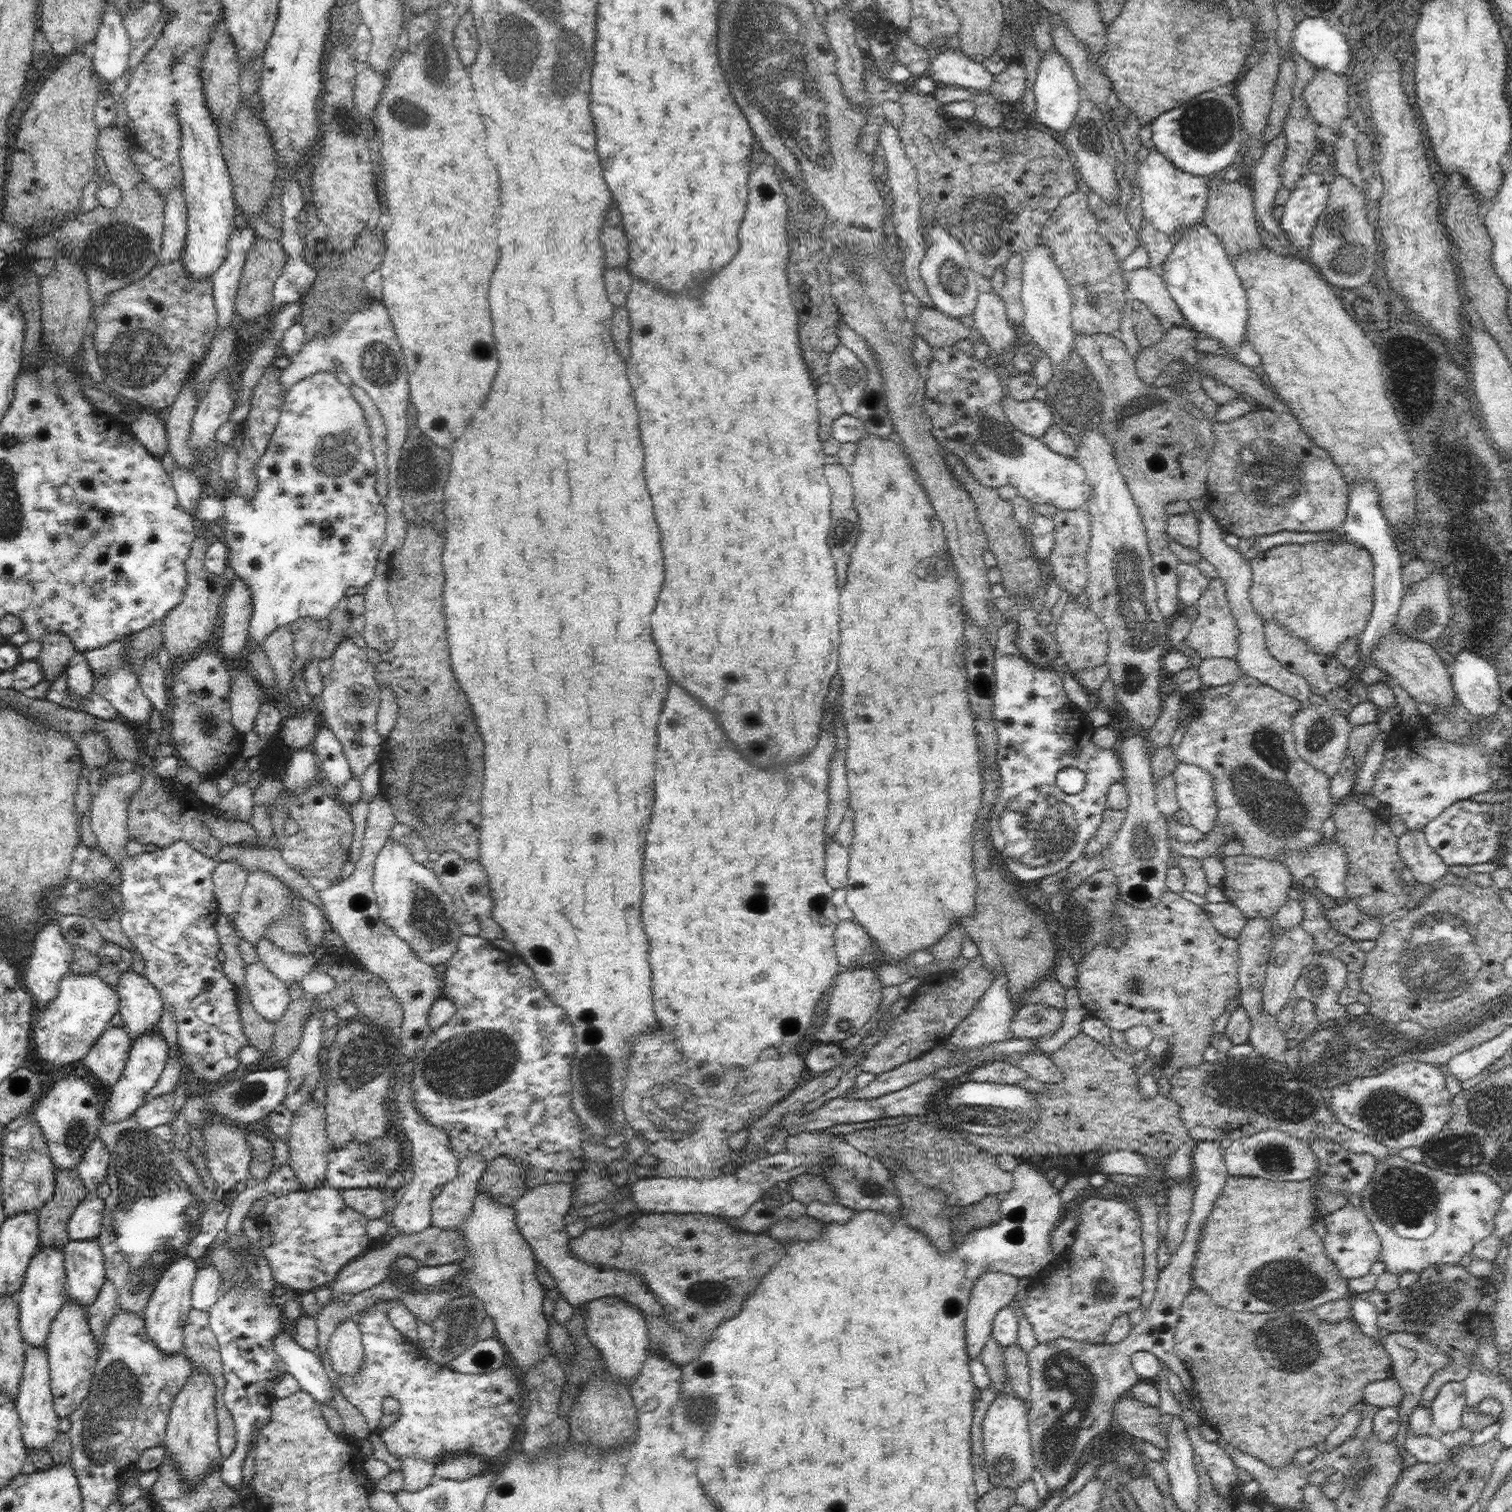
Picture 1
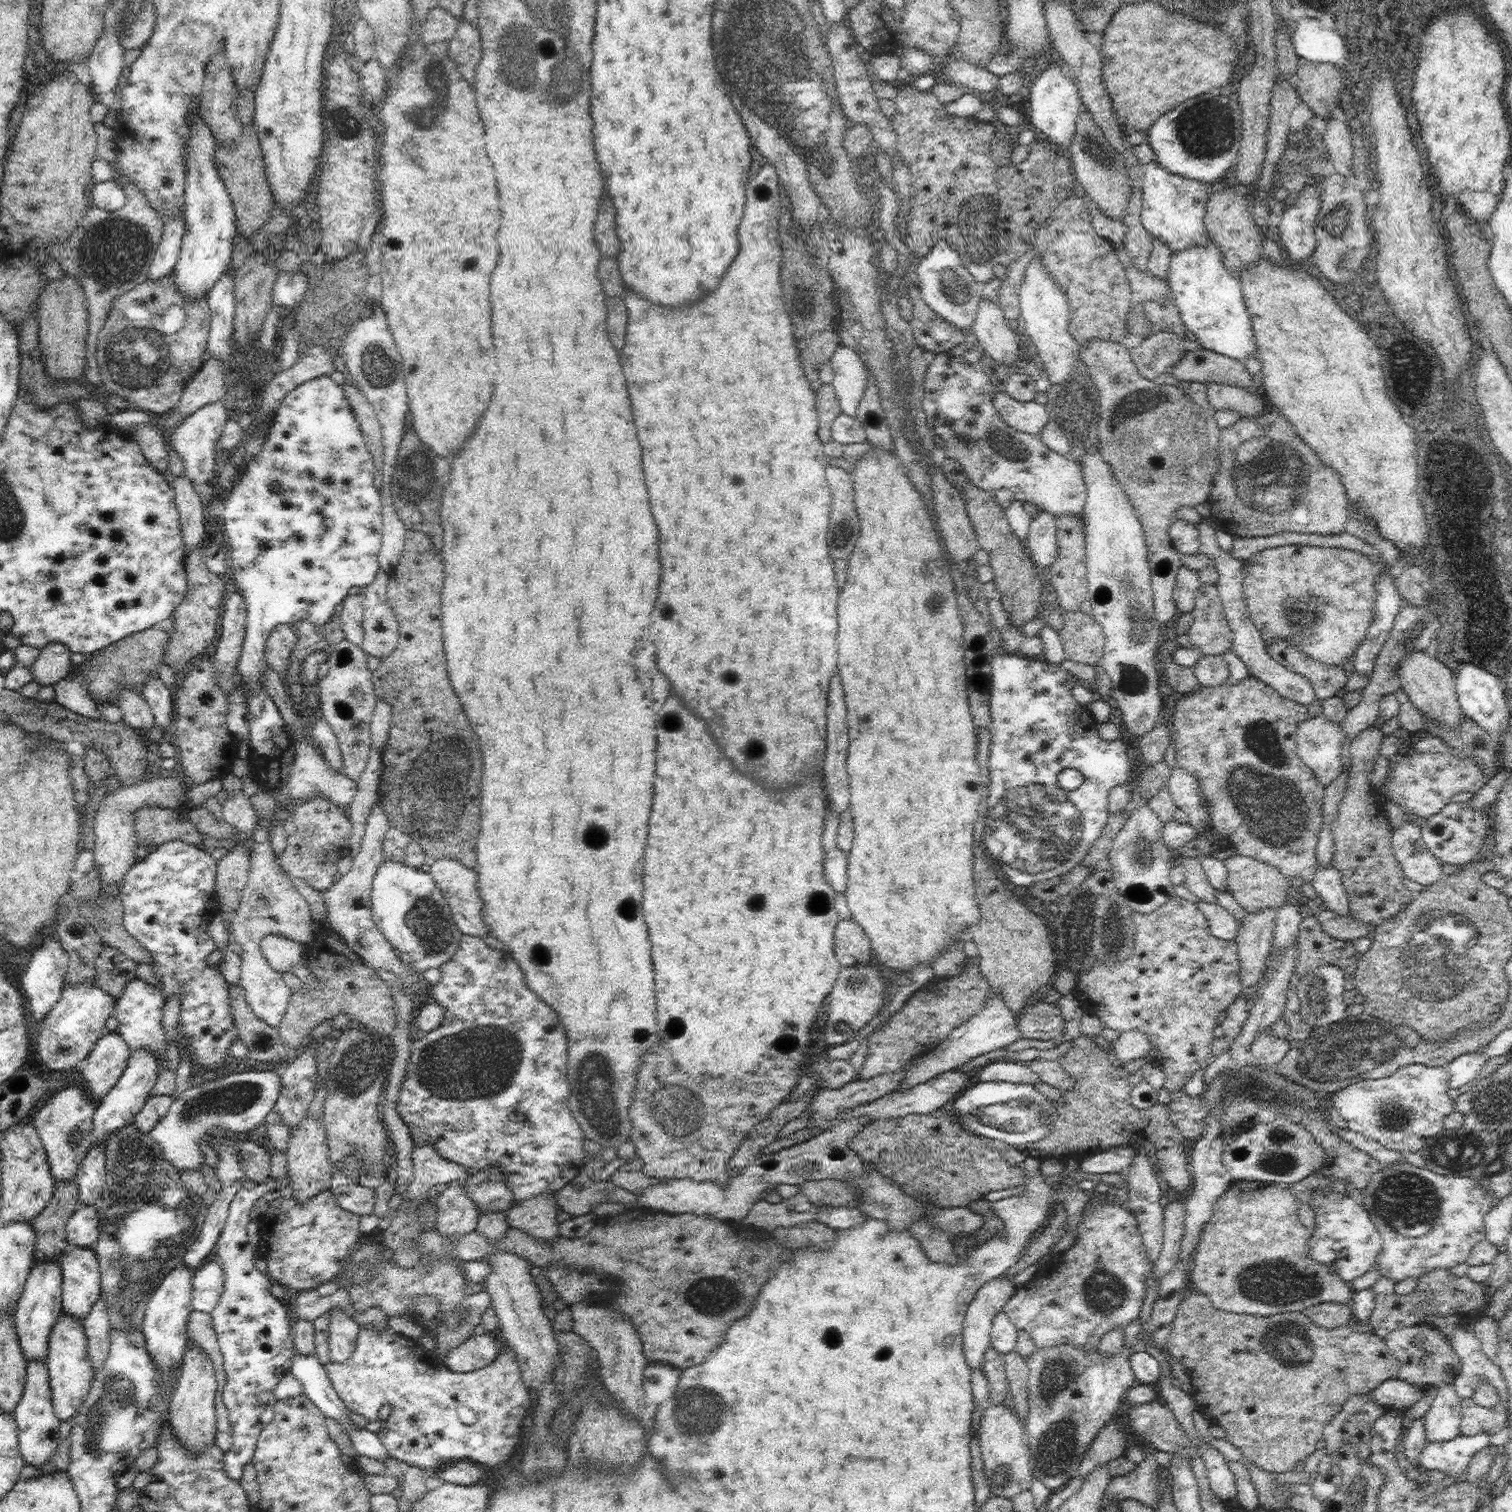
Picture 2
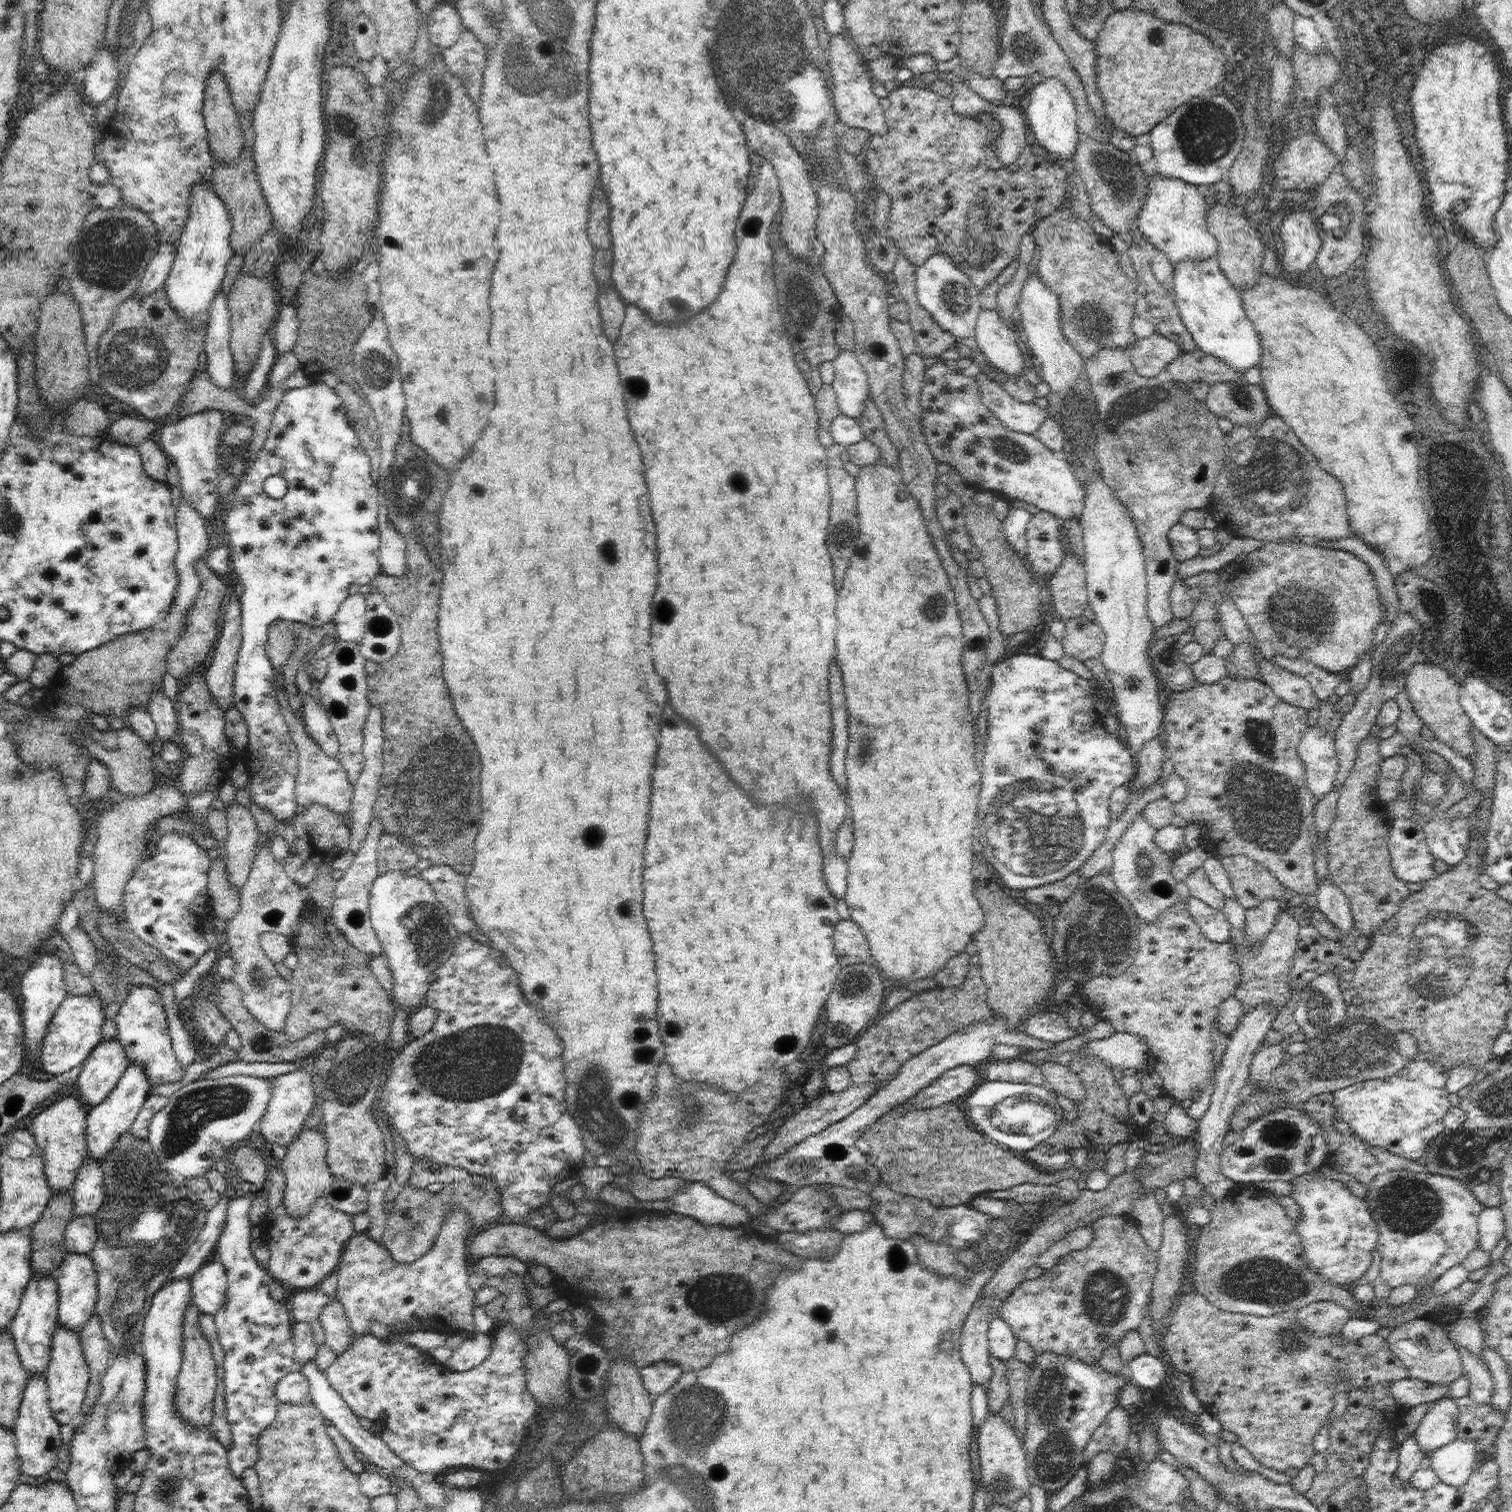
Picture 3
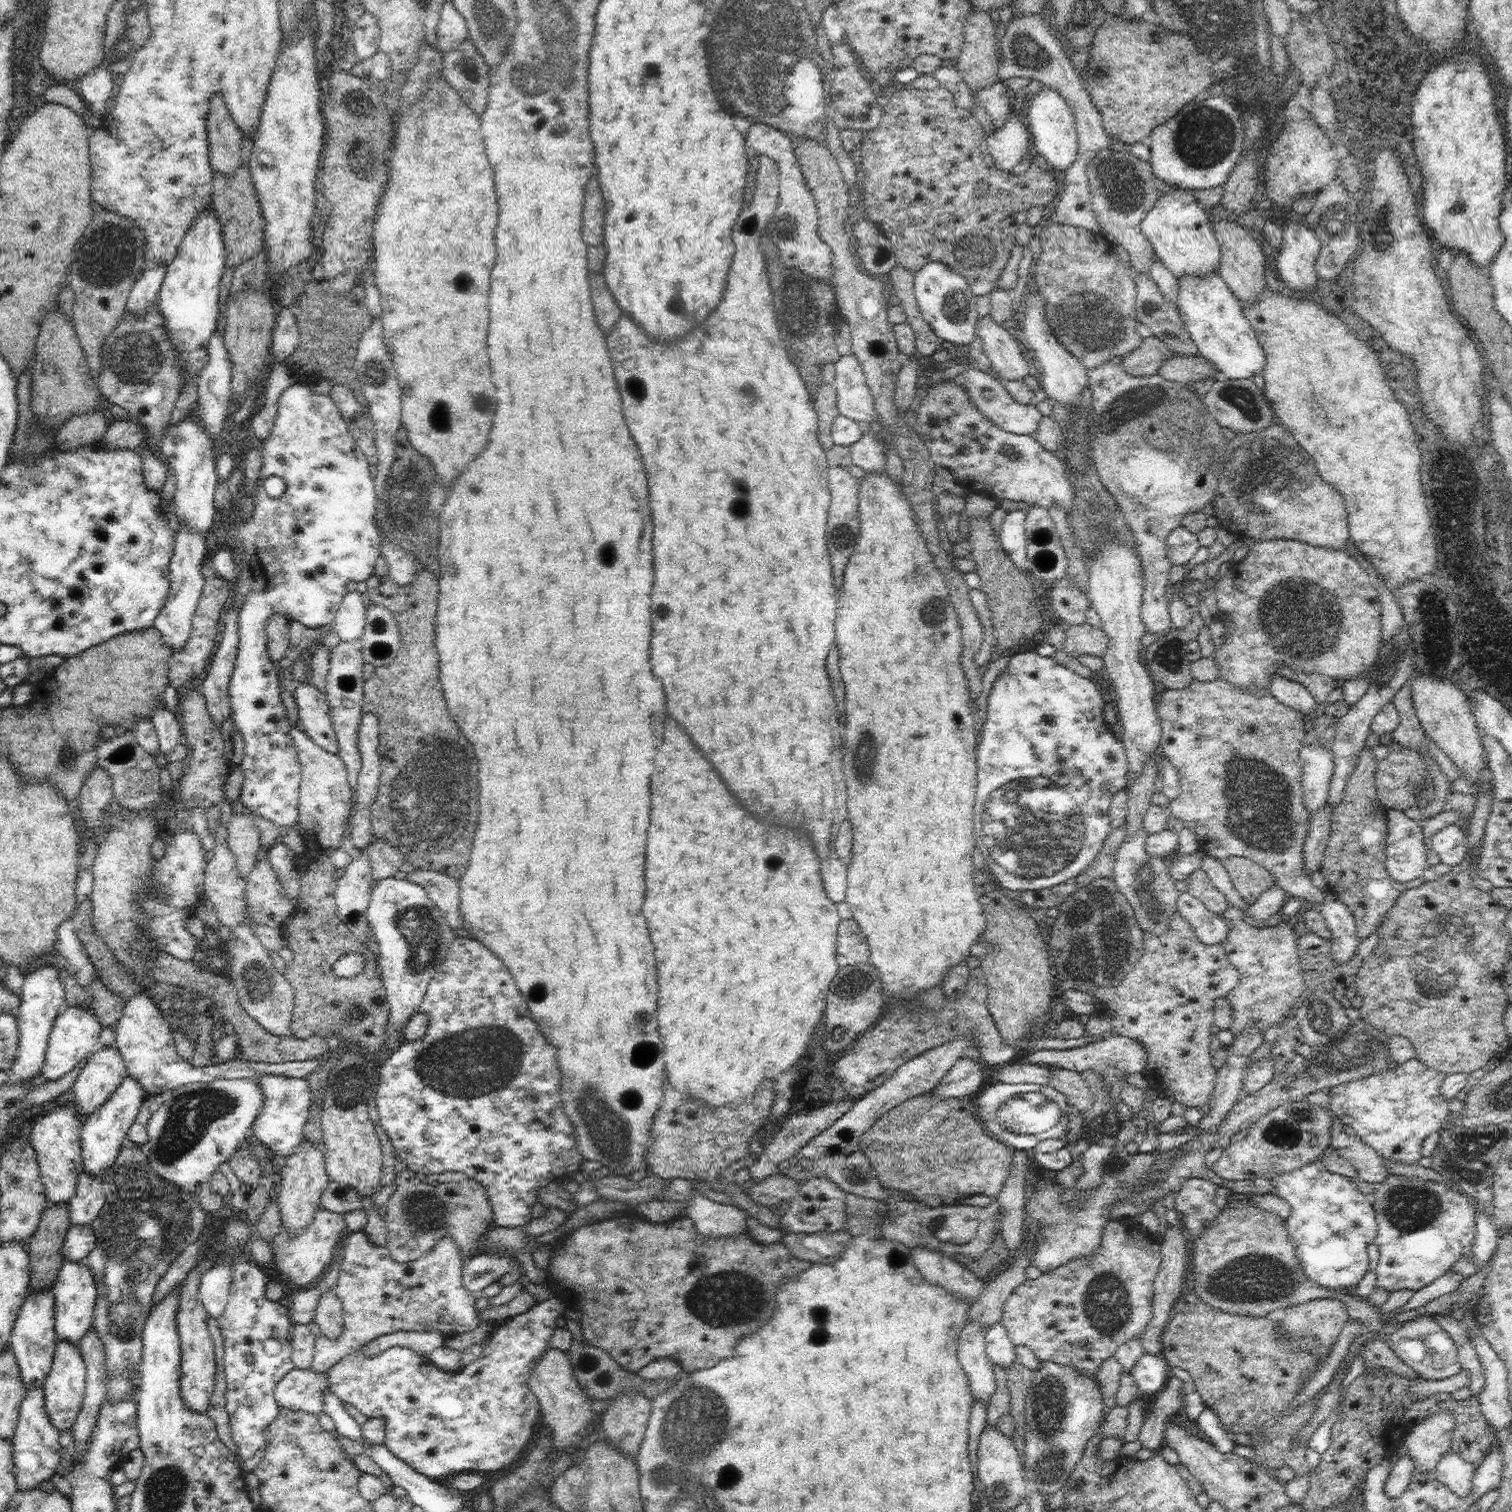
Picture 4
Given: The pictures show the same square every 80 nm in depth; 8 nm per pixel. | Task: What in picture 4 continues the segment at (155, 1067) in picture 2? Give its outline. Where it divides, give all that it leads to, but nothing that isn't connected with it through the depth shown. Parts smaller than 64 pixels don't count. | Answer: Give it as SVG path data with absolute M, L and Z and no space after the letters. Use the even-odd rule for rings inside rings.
M129 1074L124 1077L122 1084L110 1096L104 1105L98 1107L90 1116L83 1118L81 1130L81 1151L83 1170L96 1178L104 1179L106 1170L115 1163L120 1154L121 1147L130 1130L142 1102L148 1094L143 1090L140 1083Z

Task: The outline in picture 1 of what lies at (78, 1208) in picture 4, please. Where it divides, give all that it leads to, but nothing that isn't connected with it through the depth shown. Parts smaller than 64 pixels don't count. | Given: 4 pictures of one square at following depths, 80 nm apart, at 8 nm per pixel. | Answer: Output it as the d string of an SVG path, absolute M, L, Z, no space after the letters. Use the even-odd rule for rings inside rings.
M99 1137L93 1139L88 1150L84 1153L82 1160L75 1168L78 1171L79 1177L83 1182L85 1188L85 1197L94 1197L97 1194L98 1186L105 1181L107 1175L107 1166L110 1160L110 1153L106 1148L106 1145L101 1141Z

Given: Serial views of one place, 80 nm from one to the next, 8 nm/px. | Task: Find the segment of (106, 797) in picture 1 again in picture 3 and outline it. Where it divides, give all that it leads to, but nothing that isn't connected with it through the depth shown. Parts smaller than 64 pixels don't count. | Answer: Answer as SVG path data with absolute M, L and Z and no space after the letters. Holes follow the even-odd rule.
M164 779L161 780L162 783L159 781L159 786L155 786L148 794L123 798L121 803L116 804L107 802L98 813L98 840L92 853L95 899L101 911L113 912L119 918L122 927L125 927L125 886L140 863L146 859L142 851L147 848L149 828L160 818L187 808L183 792L165 783Z

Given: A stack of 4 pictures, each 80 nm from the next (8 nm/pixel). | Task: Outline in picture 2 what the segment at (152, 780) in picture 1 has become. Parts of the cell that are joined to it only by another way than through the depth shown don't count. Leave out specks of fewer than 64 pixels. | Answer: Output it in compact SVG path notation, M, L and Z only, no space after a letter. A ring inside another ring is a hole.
M147 804L136 811L134 826L139 846L148 846L148 844L160 846L169 840L202 846L202 834L198 832L194 823L186 816L178 816L178 812L174 809Z

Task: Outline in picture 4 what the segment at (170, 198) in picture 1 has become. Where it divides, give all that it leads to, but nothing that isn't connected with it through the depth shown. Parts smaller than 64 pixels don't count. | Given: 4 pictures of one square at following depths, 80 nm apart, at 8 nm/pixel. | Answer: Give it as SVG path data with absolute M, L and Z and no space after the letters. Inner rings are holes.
M161 264L147 265L140 277L131 287L126 303L126 309L133 314L145 316L148 307L157 300L157 296L164 282L166 266Z

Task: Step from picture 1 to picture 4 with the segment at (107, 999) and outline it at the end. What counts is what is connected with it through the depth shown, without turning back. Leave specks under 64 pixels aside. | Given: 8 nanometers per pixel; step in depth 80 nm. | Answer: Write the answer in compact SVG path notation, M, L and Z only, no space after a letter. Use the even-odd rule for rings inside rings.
M65 1006L58 1014L49 1036L45 1063L41 1074L46 1080L58 1080L67 1075L82 1060L86 1059L98 1046L102 1025L96 1020L93 1008L86 1006Z

